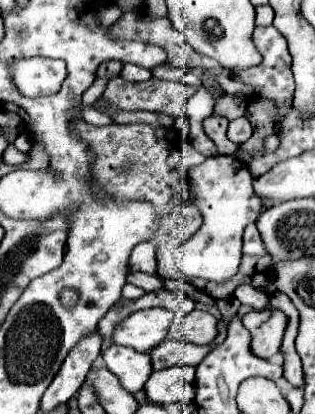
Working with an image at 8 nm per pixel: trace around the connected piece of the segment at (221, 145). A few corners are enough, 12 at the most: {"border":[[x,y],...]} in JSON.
{"border":[[211,115],[203,121],[207,137],[221,155],[233,155],[237,145],[227,137],[225,117]]}

